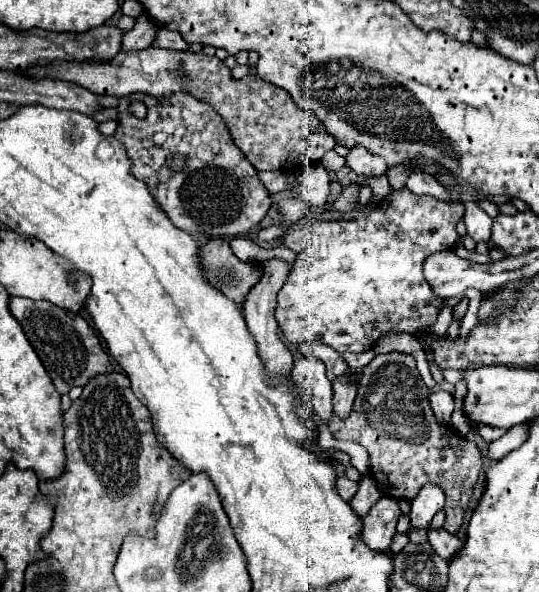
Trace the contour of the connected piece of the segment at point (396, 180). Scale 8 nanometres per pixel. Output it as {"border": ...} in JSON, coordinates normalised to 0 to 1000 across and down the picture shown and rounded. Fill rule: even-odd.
{"border":[[[737,279],[737,282],[725,282],[725,285],[718,289],[725,319],[729,319],[729,323],[748,319],[748,316],[751,316],[751,302],[759,299],[759,292],[763,292],[763,282],[759,282],[759,279]]]}

